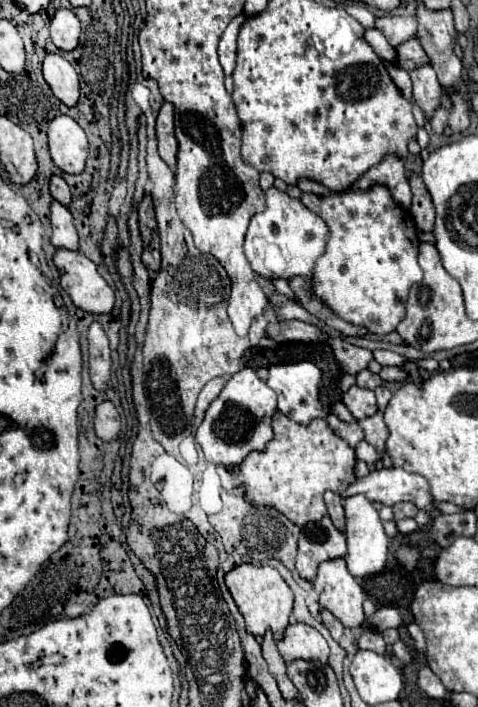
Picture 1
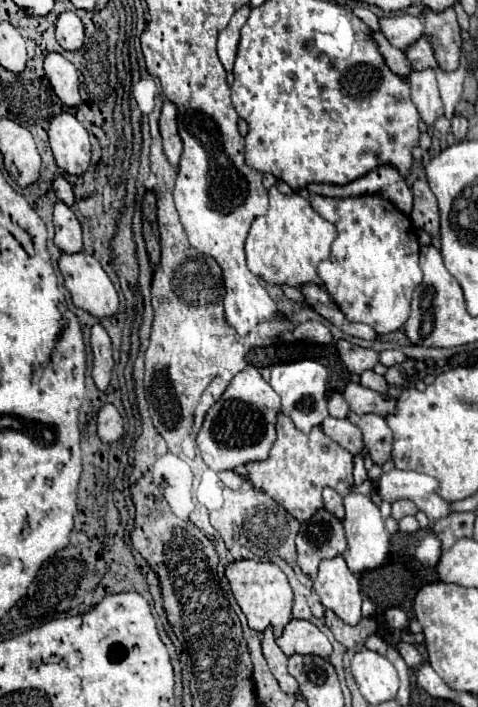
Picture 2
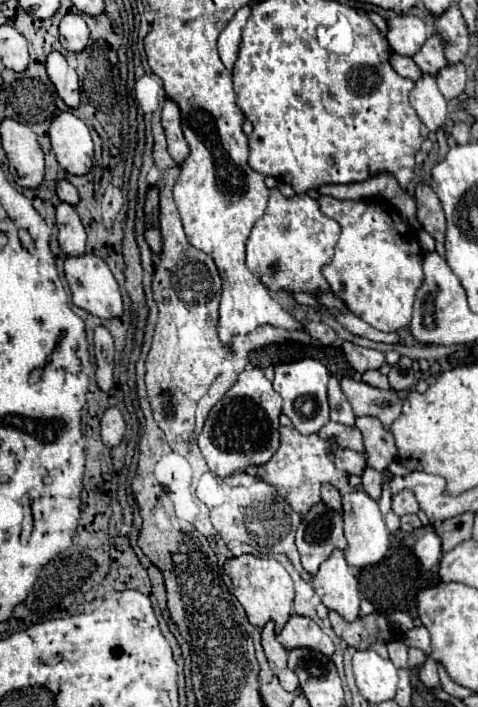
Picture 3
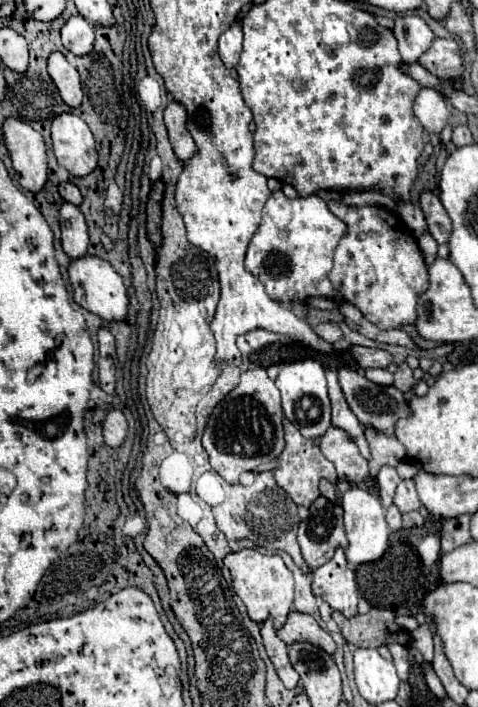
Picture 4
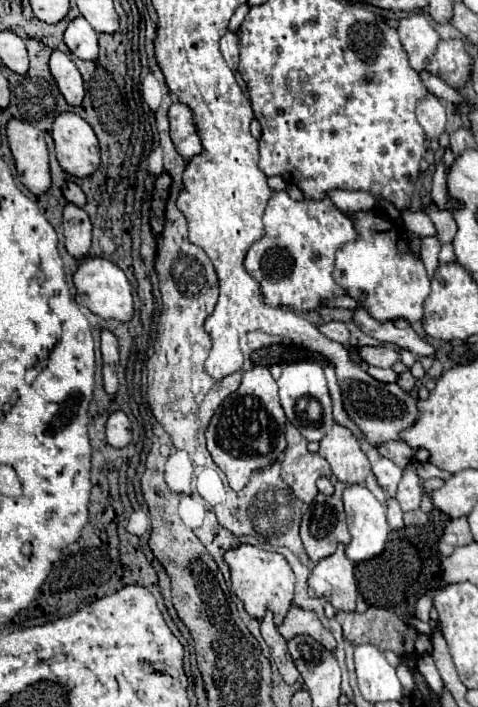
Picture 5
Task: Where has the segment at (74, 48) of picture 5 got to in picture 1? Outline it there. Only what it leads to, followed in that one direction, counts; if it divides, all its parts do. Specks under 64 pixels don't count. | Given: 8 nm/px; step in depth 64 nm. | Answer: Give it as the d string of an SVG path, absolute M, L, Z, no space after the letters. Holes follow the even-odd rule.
M66 8L56 10L50 20L50 38L60 50L74 50L80 38L80 20Z

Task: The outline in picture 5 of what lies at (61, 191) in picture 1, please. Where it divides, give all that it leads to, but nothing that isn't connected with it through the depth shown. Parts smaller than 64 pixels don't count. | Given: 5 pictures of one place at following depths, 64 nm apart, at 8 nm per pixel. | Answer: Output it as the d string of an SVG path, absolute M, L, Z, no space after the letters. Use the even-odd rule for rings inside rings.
M64 182L62 194L64 194L64 198L66 198L68 202L72 202L72 204L76 204L76 206L84 206L84 204L86 204L84 192L82 192L74 182Z

